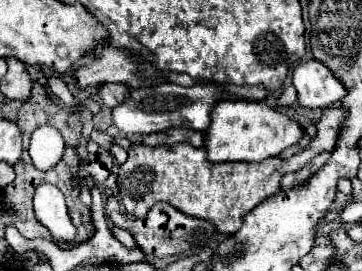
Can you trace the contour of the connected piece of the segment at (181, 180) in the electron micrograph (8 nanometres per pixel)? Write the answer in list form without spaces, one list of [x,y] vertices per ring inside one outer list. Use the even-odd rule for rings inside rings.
[[[330,107],[318,121],[316,125],[318,135],[306,149],[302,149],[290,159],[272,157],[260,163],[244,163],[244,161],[212,163],[206,161],[204,147],[198,149],[186,141],[176,143],[174,147],[166,145],[148,147],[144,143],[132,143],[128,149],[128,161],[118,167],[120,201],[126,213],[134,217],[144,217],[156,201],[166,201],[186,215],[214,223],[220,233],[234,235],[242,227],[244,215],[278,191],[280,179],[286,173],[302,169],[308,161],[312,161],[316,155],[324,151],[326,153],[334,151],[334,145],[338,143],[338,131],[342,131],[342,121],[346,121],[346,111]]]

